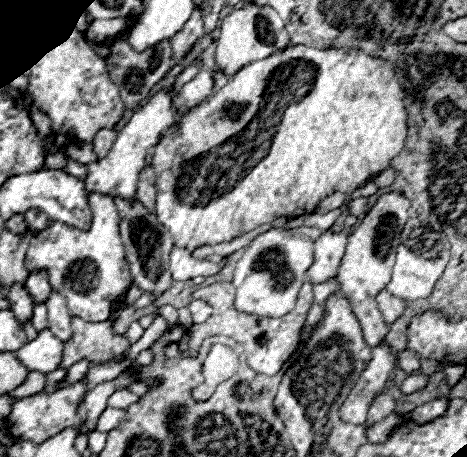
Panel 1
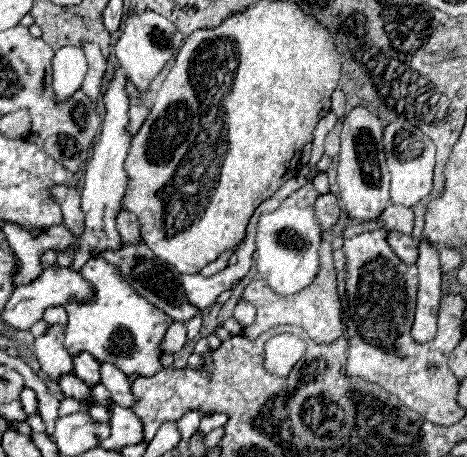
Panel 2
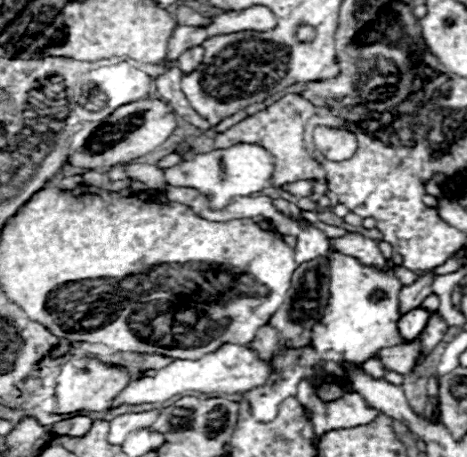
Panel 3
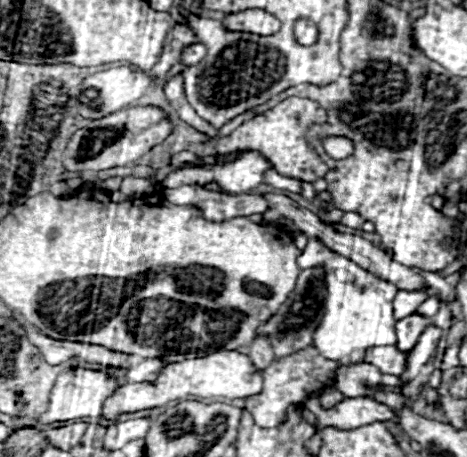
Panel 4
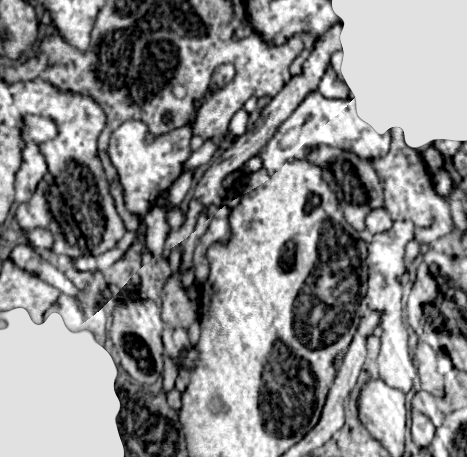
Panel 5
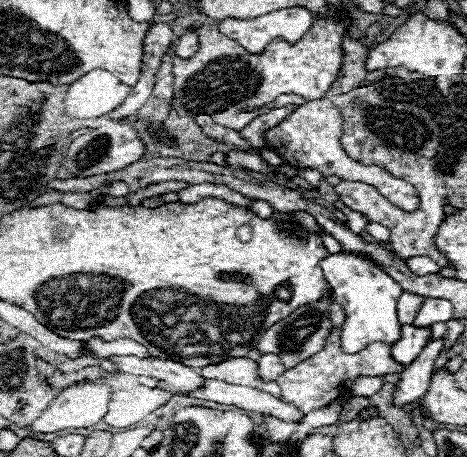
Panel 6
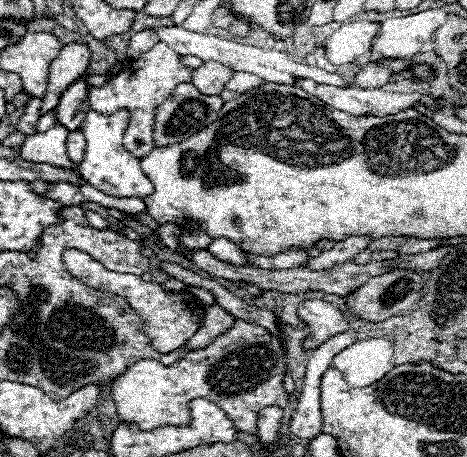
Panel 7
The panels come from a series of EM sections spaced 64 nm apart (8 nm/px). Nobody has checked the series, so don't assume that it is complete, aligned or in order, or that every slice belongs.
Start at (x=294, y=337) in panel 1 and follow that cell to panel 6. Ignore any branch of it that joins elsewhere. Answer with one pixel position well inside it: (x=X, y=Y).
(x=311, y=138)

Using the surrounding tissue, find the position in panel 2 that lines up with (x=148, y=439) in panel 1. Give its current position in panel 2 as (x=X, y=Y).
(x=263, y=454)

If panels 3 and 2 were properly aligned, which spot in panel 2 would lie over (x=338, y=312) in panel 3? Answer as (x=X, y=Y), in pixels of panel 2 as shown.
(x=118, y=296)

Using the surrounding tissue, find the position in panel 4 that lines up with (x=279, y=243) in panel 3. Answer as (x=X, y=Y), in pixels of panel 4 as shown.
(x=279, y=243)

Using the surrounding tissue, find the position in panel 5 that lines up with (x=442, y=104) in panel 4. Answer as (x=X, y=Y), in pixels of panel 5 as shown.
(x=141, y=7)

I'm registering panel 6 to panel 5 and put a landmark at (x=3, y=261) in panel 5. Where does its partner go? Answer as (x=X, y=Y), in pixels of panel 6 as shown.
(x=154, y=19)

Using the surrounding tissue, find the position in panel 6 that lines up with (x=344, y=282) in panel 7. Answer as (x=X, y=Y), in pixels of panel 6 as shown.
(x=138, y=169)

